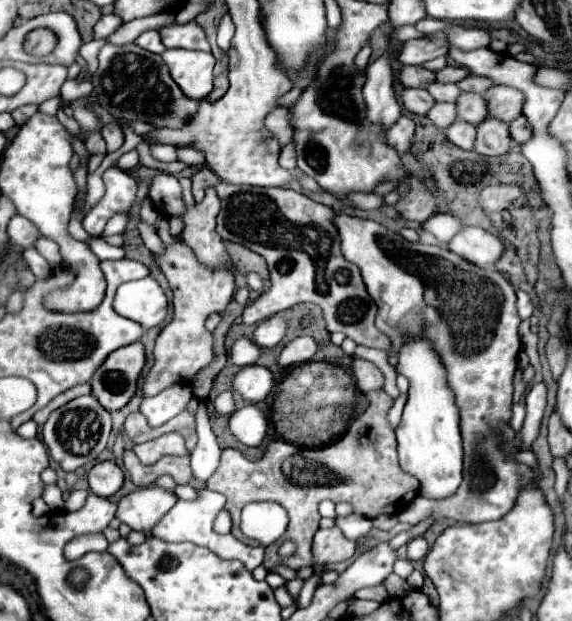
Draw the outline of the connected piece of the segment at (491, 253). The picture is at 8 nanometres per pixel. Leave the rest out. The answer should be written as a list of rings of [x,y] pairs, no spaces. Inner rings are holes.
[[[463,227],[447,243],[447,249],[477,267],[493,267],[503,253],[503,243],[481,227]]]

